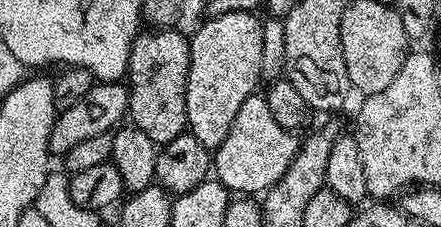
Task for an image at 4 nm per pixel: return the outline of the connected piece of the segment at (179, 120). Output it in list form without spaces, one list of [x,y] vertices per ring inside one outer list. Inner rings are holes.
[[[173,28],[142,30],[139,31],[138,36],[134,39],[134,45],[130,48],[130,61],[128,62],[128,70],[126,71],[130,90],[130,110],[128,116],[132,121],[133,127],[144,130],[144,134],[148,134],[148,138],[152,138],[152,142],[159,146],[172,142],[172,138],[176,138],[181,132],[187,131],[188,98],[186,97],[186,87],[188,86],[188,70],[190,69],[190,42],[185,35],[182,37],[180,33],[181,31]]]

